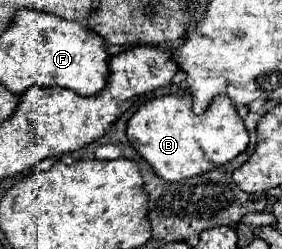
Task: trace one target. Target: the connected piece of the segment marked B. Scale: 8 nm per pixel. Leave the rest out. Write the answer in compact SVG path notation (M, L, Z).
M189 93L155 97L141 105L139 111L129 119L127 137L131 145L163 181L181 181L201 175L217 165L225 165L249 145L245 123L229 97L217 95L209 103L207 113L201 115L193 113L191 103L193 97L189 97Z

